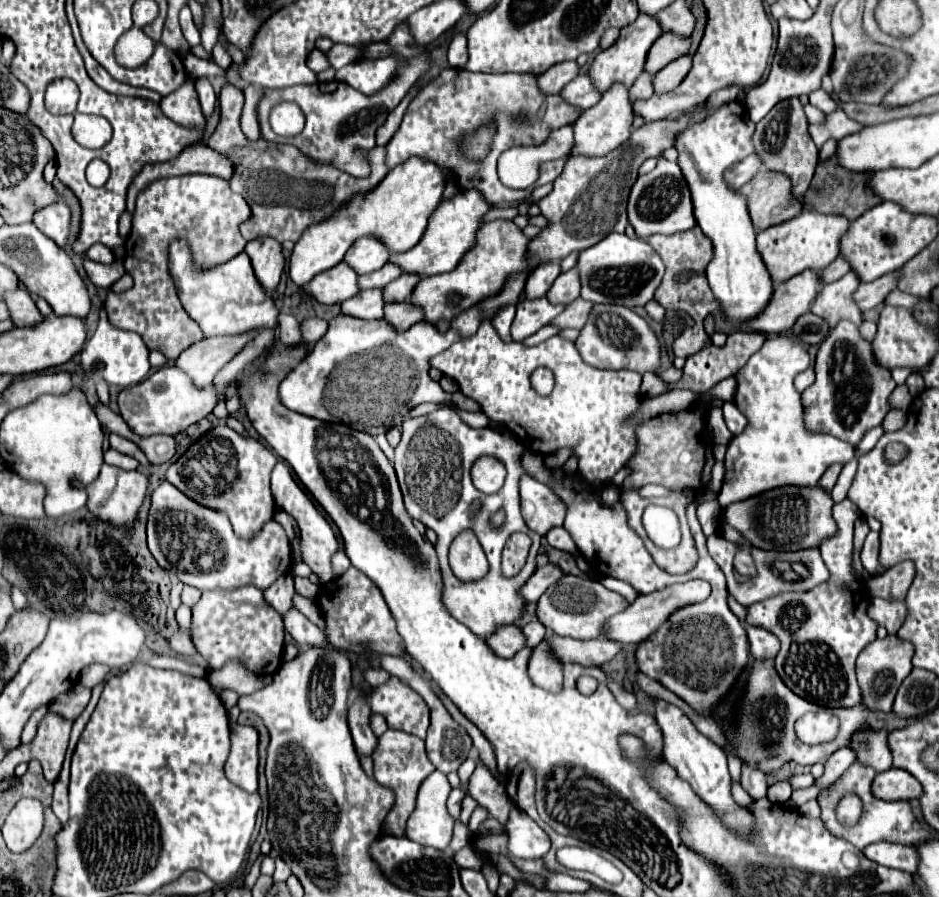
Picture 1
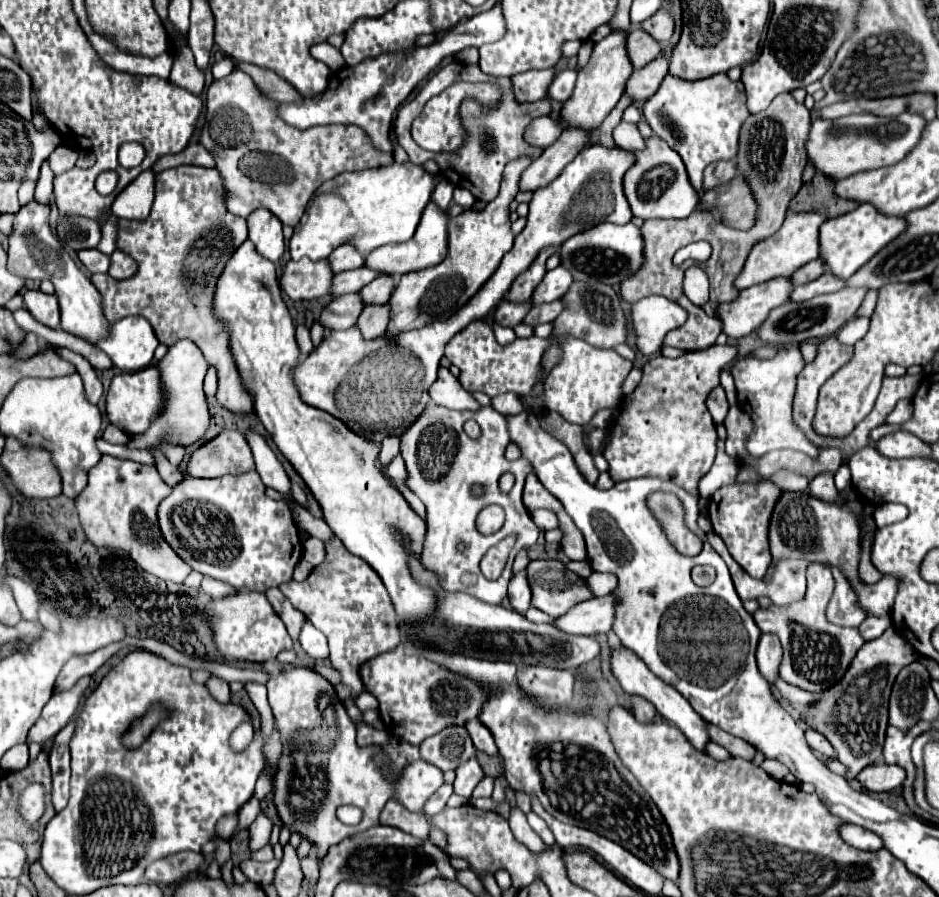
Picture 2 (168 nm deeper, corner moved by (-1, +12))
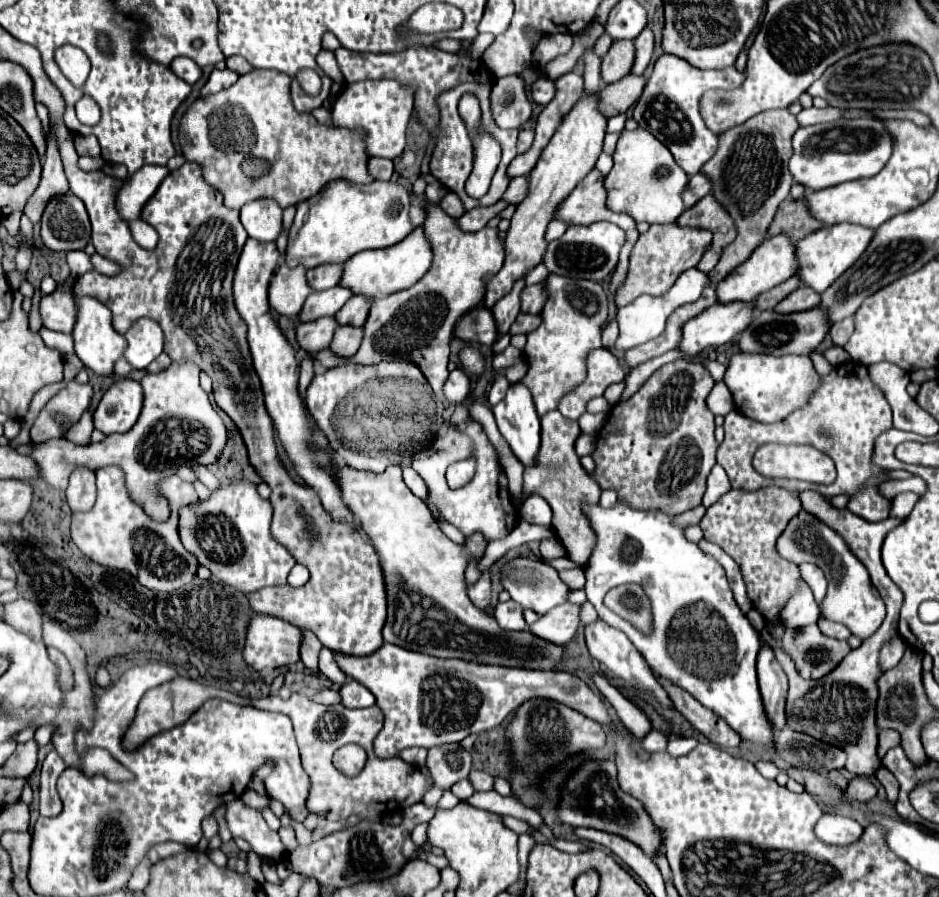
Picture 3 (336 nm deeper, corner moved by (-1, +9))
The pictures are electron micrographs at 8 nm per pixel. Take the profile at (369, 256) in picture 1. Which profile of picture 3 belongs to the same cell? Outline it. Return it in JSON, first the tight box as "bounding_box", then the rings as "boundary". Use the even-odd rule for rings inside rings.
{"bounding_box":[307,264,343,290],"boundary":[[[323,264],[317,268],[307,270],[307,282],[311,282],[313,290],[329,290],[341,280],[343,266],[337,264]]]}

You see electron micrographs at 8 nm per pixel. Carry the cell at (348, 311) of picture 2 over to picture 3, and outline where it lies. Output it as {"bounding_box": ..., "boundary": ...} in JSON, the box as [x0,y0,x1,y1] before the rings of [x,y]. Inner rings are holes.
{"bounding_box":[297,318,337,354],"boundary":[[[319,318],[315,322],[299,324],[297,326],[297,344],[307,352],[307,354],[317,354],[323,348],[331,344],[333,332],[337,330],[335,318]]]}

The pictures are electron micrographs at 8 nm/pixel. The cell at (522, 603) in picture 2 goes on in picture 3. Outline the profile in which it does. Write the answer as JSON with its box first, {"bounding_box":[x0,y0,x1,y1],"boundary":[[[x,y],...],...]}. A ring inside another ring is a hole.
{"bounding_box":[493,600,527,632],"boundary":[[[513,600],[498,603],[493,610],[493,618],[499,622],[499,628],[507,632],[519,632],[527,628],[522,607]]]}

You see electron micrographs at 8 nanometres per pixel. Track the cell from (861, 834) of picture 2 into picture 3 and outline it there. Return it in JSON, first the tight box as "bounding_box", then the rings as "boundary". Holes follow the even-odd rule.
{"bounding_box":[815,814,863,844],"boundary":[[[823,814],[815,824],[815,836],[827,844],[851,844],[863,834],[863,826],[845,816]]]}

